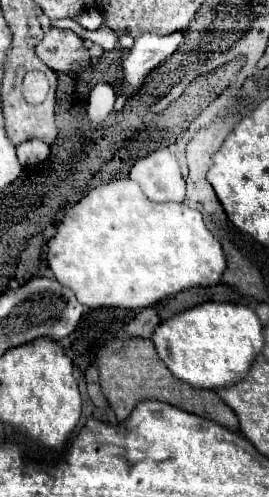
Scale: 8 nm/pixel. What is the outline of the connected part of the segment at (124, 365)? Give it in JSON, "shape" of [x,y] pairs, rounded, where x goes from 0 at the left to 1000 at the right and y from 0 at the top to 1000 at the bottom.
{"shape":[[[483,680],[483,684],[394,688],[364,704],[364,744],[372,744],[379,785],[416,825],[431,829],[439,849],[461,849],[520,805],[572,801],[632,817],[654,817],[669,825],[691,825],[706,833],[729,833],[758,845],[788,845],[862,869],[885,869],[877,833],[818,805],[818,797],[796,785],[714,785],[714,777],[669,769],[669,761],[639,761],[632,744],[610,736],[610,728],[595,728],[595,716],[580,712],[580,700],[558,684]]]}

